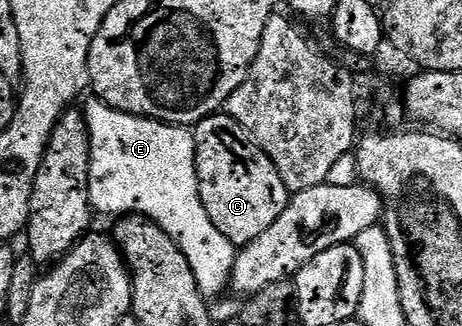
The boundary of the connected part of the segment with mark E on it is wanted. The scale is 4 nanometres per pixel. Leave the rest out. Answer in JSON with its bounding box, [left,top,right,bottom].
[85,98,237,297]

